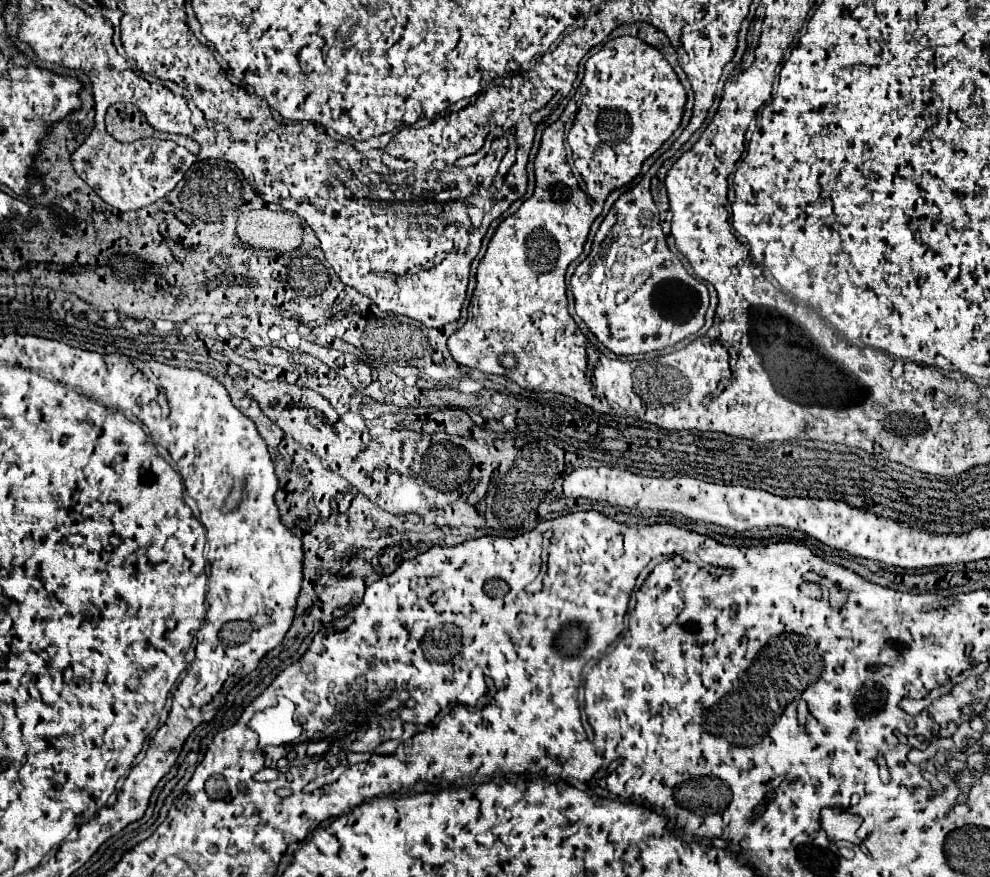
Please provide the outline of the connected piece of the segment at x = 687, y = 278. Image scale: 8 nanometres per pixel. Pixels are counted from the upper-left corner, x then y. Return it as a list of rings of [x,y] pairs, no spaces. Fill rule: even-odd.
[[[656,166],[612,204],[594,236],[588,258],[580,262],[570,280],[576,314],[590,332],[618,356],[674,346],[702,328],[708,308],[706,284],[688,274],[678,256],[666,246],[656,204],[648,188],[654,174]]]

